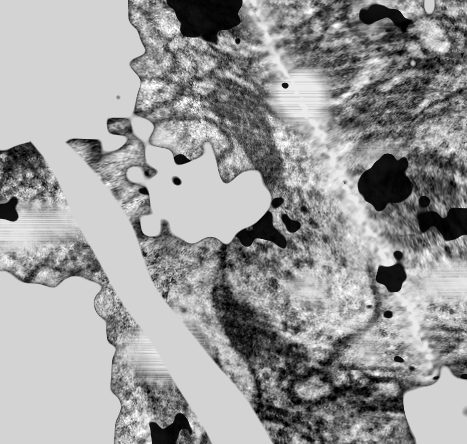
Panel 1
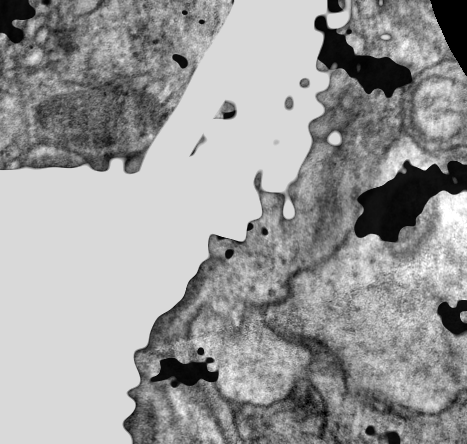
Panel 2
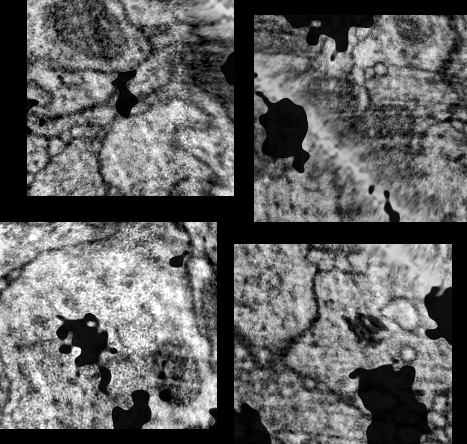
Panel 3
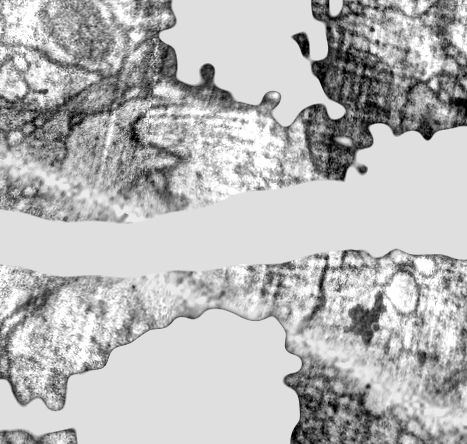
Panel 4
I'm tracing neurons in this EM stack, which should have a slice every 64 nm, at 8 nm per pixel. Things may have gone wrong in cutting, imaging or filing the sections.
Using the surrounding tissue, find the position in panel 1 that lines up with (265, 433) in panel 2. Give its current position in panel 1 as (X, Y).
(26, 180)

